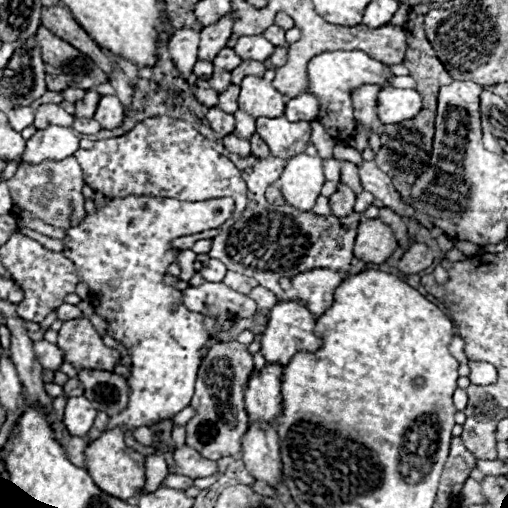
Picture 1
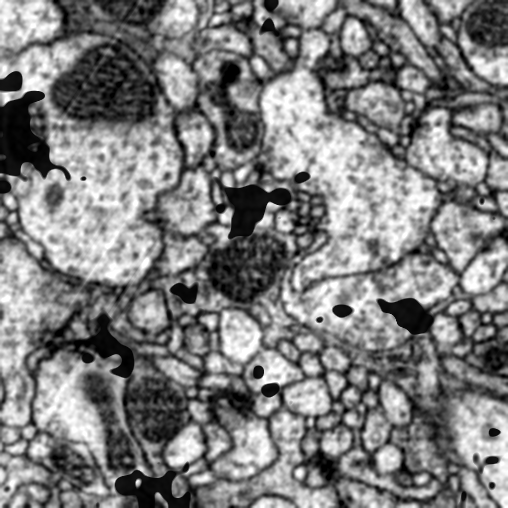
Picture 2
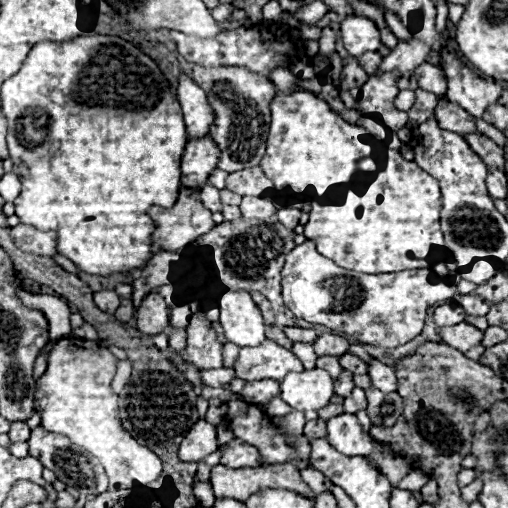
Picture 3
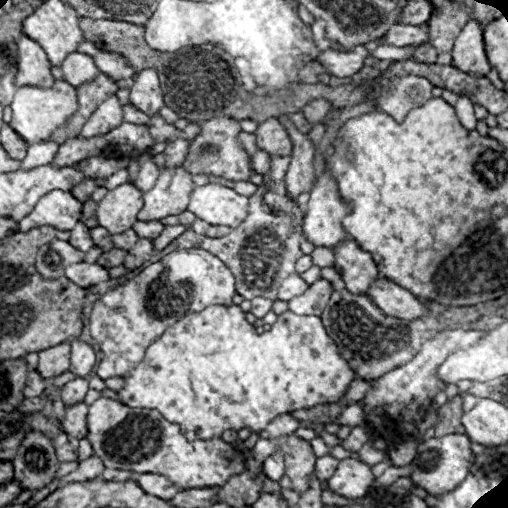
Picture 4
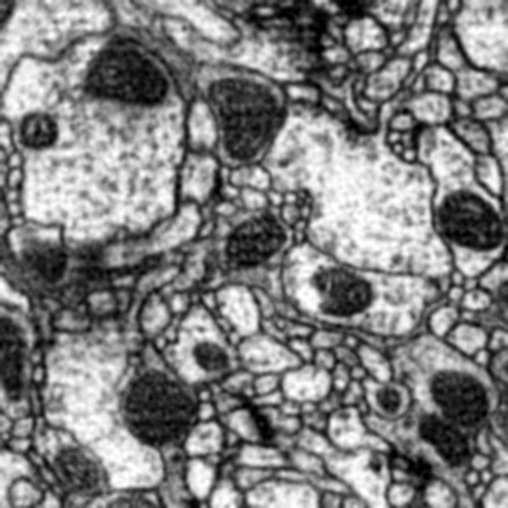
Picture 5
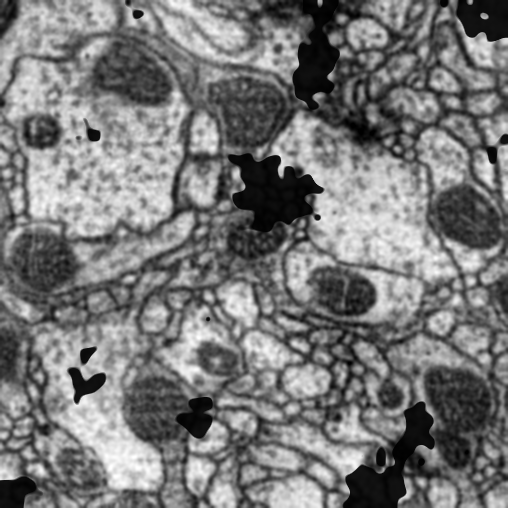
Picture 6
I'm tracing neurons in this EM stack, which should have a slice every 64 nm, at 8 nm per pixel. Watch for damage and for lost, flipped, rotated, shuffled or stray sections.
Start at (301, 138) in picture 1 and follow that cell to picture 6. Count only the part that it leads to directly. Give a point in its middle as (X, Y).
(263, 351)

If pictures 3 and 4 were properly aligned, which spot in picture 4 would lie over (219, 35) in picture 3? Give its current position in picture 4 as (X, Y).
(443, 369)

